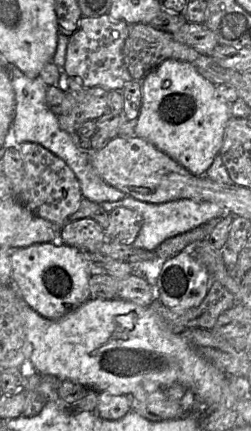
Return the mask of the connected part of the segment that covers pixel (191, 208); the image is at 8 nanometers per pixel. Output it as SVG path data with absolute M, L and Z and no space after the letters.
M125 196L123 199L114 202L104 201L100 203L100 205L108 213L114 208L125 207L140 214L142 217L142 227L132 245L136 248L143 247L150 251L155 251L161 243L169 238L184 234L213 218L223 218L228 214L223 207L216 203L208 201L197 202L192 199L177 199L163 203L148 203L139 201L131 196Z

